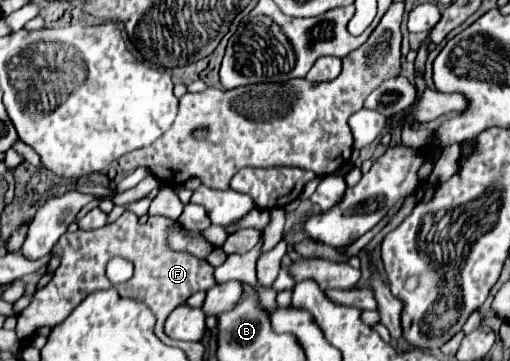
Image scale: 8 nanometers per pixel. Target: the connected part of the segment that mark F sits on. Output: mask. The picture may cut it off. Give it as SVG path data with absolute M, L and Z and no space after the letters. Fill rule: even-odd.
M124 211L118 221L102 229L96 229L96 231L78 229L76 233L70 233L70 231L64 233L52 251L52 255L62 257L60 267L54 271L52 281L34 295L32 303L18 317L16 335L20 345L28 343L28 339L32 339L40 327L54 327L62 323L74 311L74 307L78 307L78 303L86 299L86 295L94 291L110 289L112 285L106 279L104 269L108 259L112 257L124 257L134 263L134 277L116 287L118 295L130 297L148 305L150 311L156 315L158 327L162 327L166 317L178 305L186 303L186 299L192 293L208 291L210 287L214 287L216 281L214 281L212 265L196 259L190 253L174 253L168 249L166 233L172 223L174 221L168 217L150 217L144 225L140 225L134 213Z

